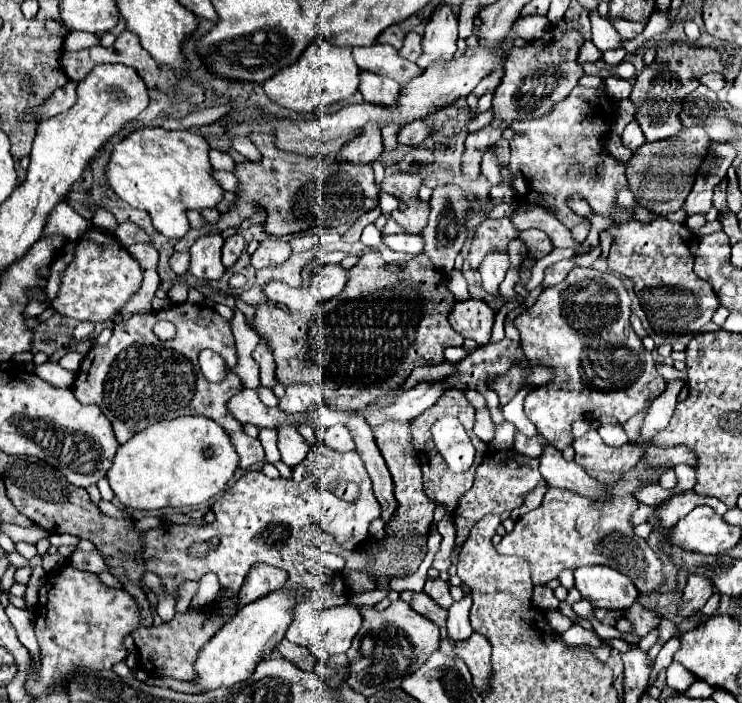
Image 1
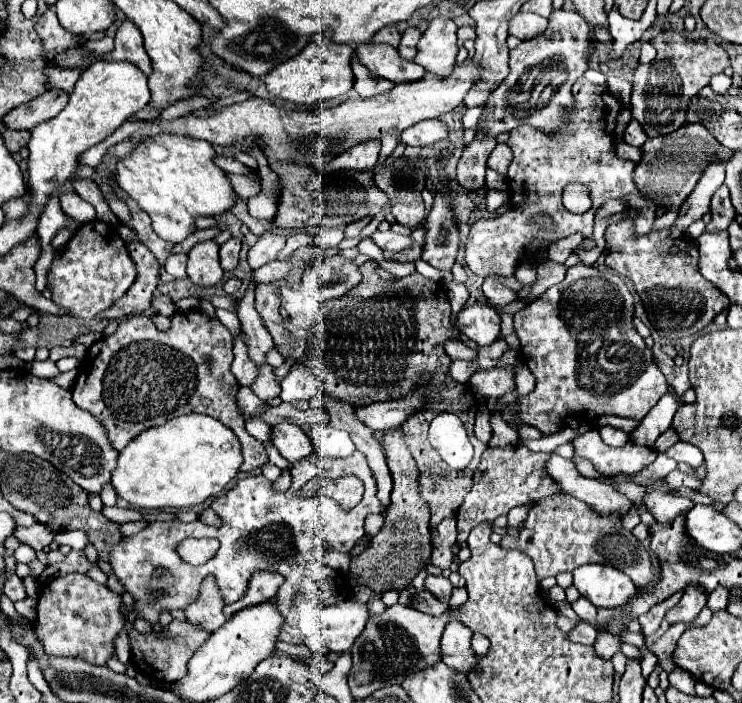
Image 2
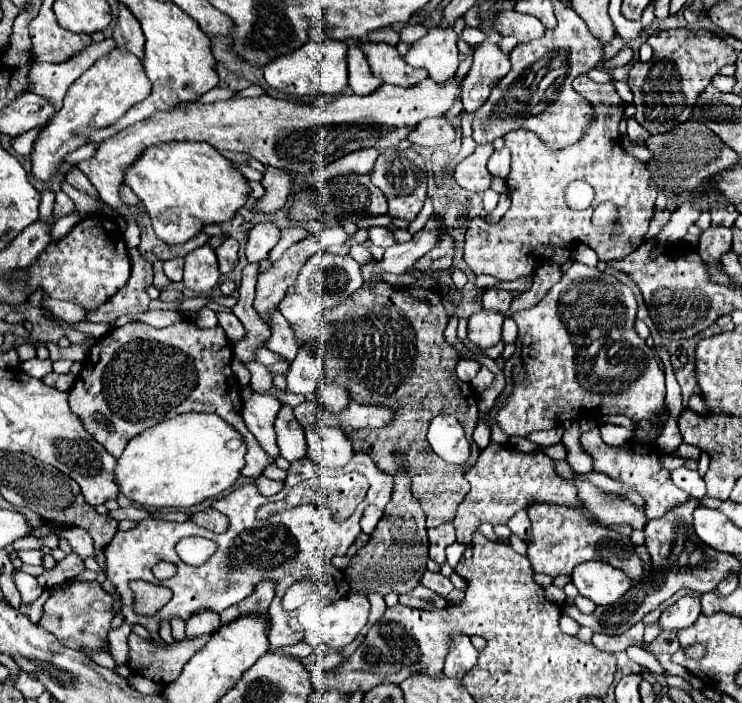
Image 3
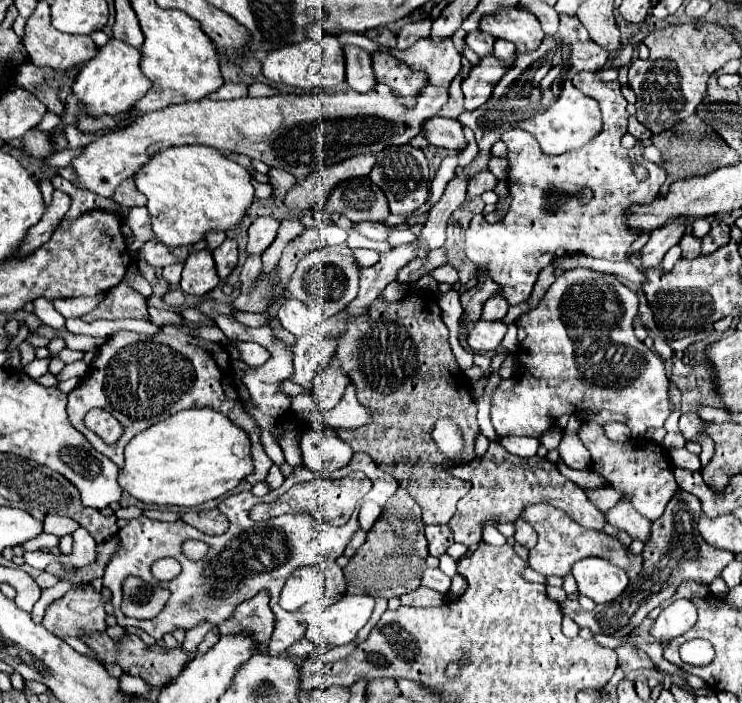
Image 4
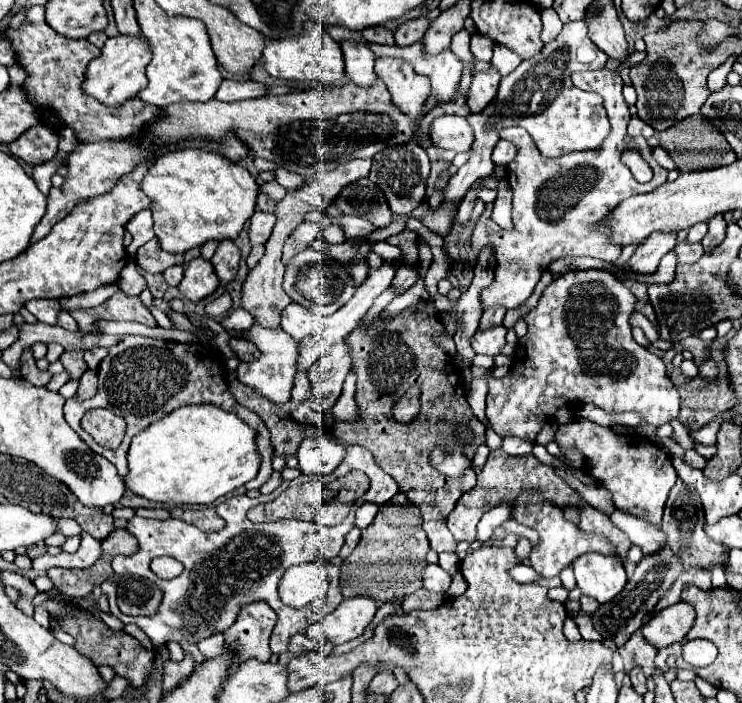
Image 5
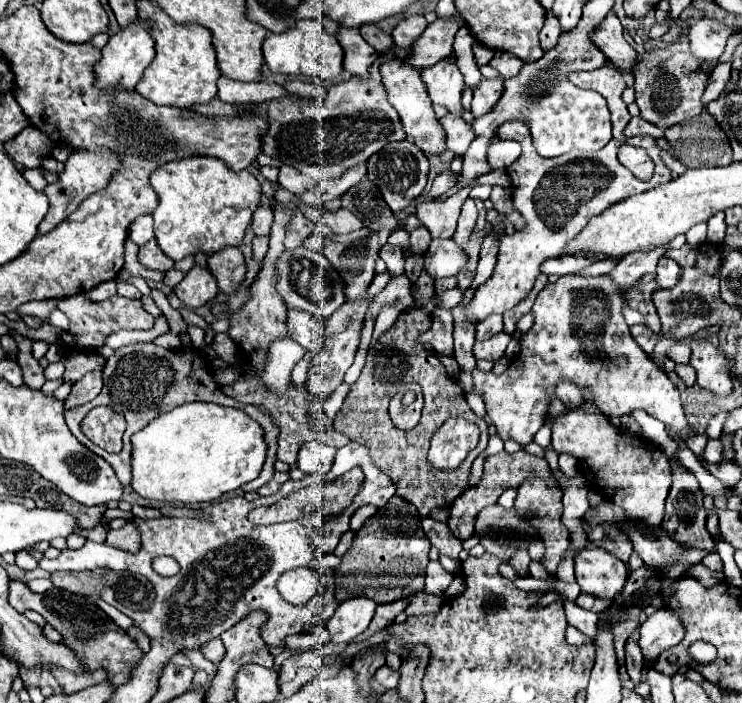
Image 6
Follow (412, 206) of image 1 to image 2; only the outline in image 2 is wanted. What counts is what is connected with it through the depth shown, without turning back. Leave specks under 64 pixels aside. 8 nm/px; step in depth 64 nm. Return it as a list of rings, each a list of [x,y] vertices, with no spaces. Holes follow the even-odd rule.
[[[422,200],[410,202],[410,204],[396,204],[392,208],[392,216],[396,218],[398,224],[408,226],[408,228],[416,228],[426,216],[426,206]]]

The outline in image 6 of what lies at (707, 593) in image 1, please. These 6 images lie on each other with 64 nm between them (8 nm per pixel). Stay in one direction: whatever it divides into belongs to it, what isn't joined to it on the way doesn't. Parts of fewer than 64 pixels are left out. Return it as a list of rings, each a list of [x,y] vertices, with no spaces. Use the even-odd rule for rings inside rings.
[[[660,608],[640,626],[640,648],[646,660],[654,662],[660,652],[680,644],[684,638],[684,626],[676,610]]]

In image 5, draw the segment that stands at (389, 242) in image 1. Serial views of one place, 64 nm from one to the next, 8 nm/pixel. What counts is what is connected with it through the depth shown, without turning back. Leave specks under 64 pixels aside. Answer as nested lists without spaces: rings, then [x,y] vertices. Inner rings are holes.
[[[342,214],[340,222],[346,236],[368,236],[368,232],[374,232],[374,224],[368,224],[368,220],[358,218],[358,216]]]

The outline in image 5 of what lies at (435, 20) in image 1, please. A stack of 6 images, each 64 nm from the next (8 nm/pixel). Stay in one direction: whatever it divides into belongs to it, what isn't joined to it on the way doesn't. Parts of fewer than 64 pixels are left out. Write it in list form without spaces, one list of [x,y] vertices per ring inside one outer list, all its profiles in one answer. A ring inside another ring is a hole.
[[[366,42],[366,44],[370,46],[370,50],[376,56],[402,58],[402,60],[410,62],[418,74],[428,76],[432,82],[432,94],[440,102],[448,102],[454,98],[464,64],[458,60],[458,56],[450,48],[440,52],[440,56],[424,56],[424,44],[420,44],[420,42],[416,42],[408,48],[380,46],[380,44],[372,44],[372,42]]]

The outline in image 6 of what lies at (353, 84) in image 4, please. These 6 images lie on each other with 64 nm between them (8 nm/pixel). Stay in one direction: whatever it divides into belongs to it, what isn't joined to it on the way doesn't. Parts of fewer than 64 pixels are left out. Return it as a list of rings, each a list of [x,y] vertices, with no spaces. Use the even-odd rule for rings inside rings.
[[[340,28],[336,38],[344,48],[344,70],[350,76],[368,78],[368,68],[380,54],[360,36],[358,28]]]

